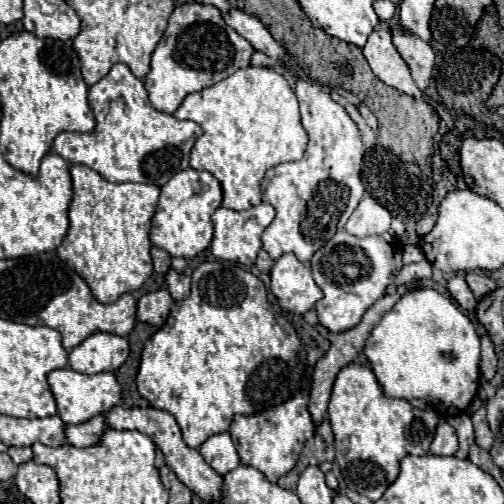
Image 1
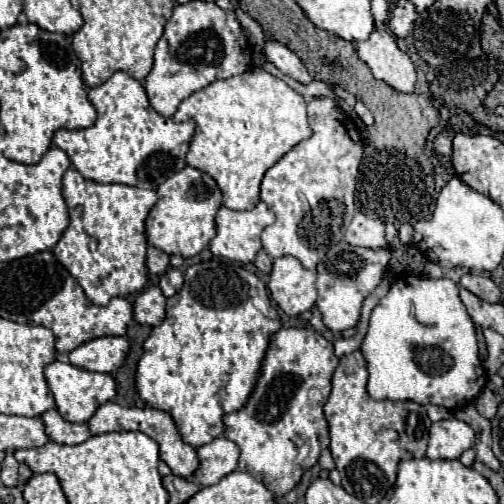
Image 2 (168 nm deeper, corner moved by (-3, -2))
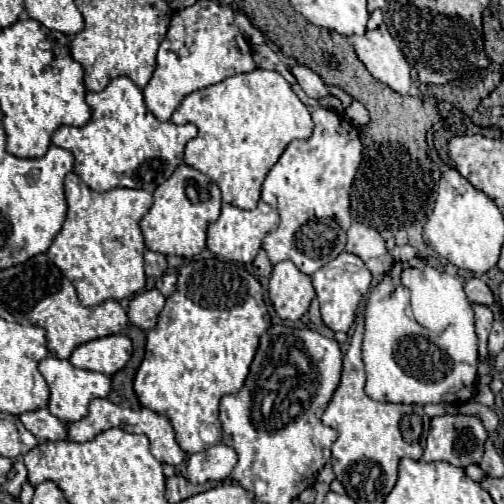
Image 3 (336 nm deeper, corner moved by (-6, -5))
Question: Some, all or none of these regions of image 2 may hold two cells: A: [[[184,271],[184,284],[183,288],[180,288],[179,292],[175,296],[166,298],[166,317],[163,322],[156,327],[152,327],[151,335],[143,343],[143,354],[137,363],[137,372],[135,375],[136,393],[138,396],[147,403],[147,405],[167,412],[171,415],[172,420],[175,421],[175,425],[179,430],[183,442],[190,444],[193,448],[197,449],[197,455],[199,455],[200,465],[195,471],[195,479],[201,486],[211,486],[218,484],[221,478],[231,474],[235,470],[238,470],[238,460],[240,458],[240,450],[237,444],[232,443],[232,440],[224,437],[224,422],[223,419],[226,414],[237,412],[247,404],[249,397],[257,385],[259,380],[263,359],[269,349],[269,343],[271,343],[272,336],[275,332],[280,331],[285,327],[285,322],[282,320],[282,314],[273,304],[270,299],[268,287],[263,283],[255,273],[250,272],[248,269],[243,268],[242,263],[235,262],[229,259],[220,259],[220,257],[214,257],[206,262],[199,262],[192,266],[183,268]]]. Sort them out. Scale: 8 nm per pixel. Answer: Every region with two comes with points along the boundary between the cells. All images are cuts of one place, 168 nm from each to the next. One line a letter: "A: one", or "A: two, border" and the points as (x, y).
A: two, border (223, 435), (215, 437), (196, 448)

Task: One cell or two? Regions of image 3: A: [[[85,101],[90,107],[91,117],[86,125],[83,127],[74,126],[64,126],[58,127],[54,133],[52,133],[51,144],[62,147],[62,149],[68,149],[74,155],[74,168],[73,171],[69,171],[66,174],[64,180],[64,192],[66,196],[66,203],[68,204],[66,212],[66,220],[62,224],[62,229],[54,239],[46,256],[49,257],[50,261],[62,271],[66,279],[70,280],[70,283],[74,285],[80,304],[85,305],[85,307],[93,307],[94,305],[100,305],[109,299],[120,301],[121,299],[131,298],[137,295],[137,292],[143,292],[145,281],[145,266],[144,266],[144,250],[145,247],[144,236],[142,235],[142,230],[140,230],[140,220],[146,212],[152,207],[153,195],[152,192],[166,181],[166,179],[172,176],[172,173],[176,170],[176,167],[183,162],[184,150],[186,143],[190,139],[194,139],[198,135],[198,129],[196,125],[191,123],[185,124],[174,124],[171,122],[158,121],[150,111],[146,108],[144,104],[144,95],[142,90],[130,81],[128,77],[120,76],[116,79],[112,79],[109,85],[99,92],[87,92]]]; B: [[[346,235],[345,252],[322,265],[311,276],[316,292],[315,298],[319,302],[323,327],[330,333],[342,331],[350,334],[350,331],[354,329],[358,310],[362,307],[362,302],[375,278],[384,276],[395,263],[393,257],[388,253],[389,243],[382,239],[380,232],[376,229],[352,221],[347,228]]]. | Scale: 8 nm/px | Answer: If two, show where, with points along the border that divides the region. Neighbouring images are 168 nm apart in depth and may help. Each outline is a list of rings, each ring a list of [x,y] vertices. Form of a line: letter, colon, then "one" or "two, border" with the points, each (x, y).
A: two, border (72, 171), (94, 190), (105, 191), (116, 186), (124, 186), (141, 188), (151, 193)
B: two, border (345, 252), (355, 254), (375, 277)

